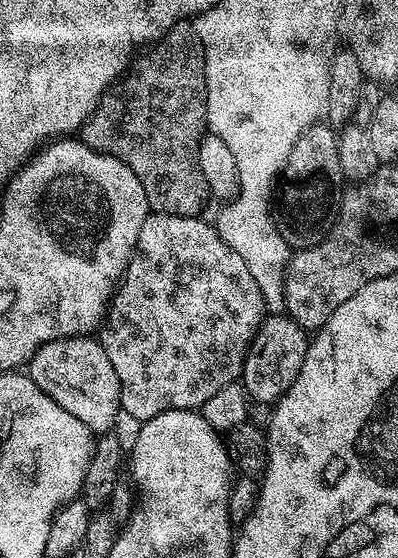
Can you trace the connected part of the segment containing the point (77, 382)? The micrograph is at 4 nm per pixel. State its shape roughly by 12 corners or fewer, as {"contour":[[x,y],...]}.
{"contour":[[95,336],[59,337],[26,372],[93,434],[115,430],[120,384]]}

